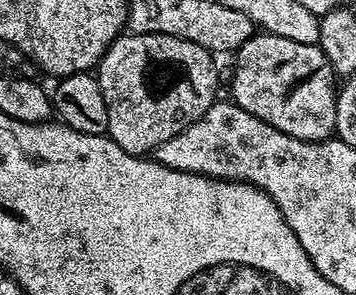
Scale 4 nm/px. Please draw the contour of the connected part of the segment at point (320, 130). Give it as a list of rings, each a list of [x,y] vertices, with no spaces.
[[[261,30],[243,42],[243,46],[235,53],[235,59],[231,100],[247,110],[247,114],[255,114],[255,118],[275,126],[275,130],[283,130],[283,134],[291,134],[291,138],[300,140],[327,140],[336,133],[335,106],[339,88],[336,83],[333,85],[335,73],[320,44],[295,42],[294,39],[277,37]]]

